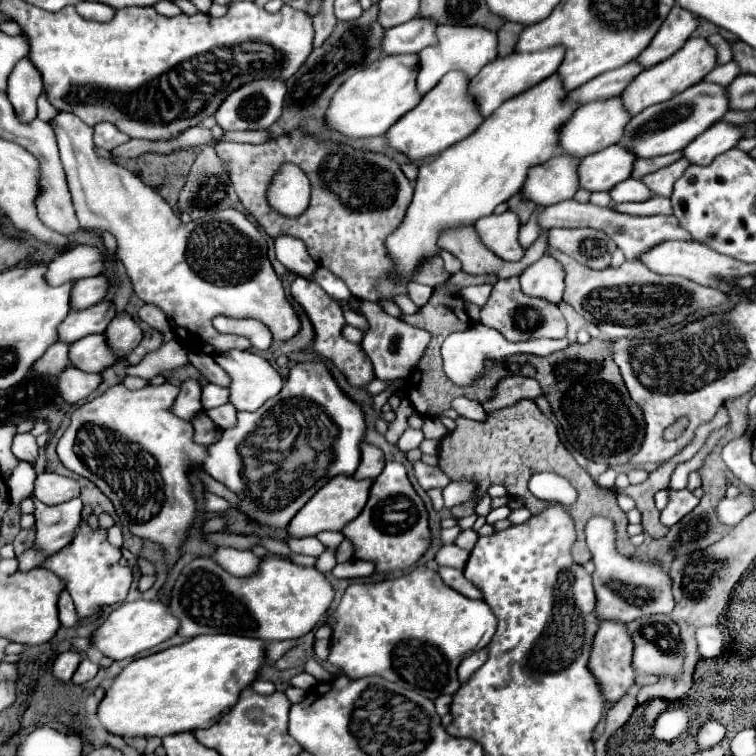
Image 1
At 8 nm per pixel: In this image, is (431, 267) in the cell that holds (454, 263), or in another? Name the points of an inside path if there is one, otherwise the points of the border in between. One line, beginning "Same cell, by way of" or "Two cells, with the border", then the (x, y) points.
Two cells, with the border (439, 254), (442, 257), (446, 272), (448, 272), (448, 274), (450, 275)

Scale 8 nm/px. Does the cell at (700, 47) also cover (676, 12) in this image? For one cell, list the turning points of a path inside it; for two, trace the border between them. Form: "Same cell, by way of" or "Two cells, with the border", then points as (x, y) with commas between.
Two cells, with the border (645, 68), (654, 67), (656, 64), (667, 60), (678, 52), (692, 37)

